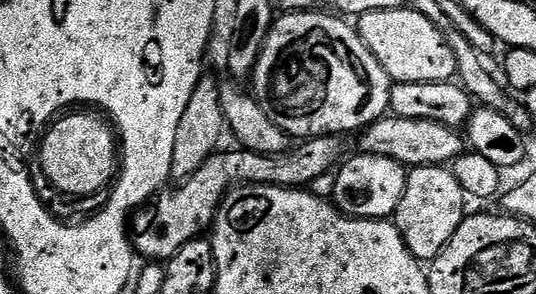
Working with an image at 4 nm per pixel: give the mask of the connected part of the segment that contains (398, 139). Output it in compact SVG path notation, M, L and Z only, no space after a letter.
M385 117L377 123L359 132L359 150L365 155L390 157L394 161L403 163L405 168L413 167L439 167L451 164L465 154L466 143L461 132L455 127L447 127L438 121L425 119L397 119Z

